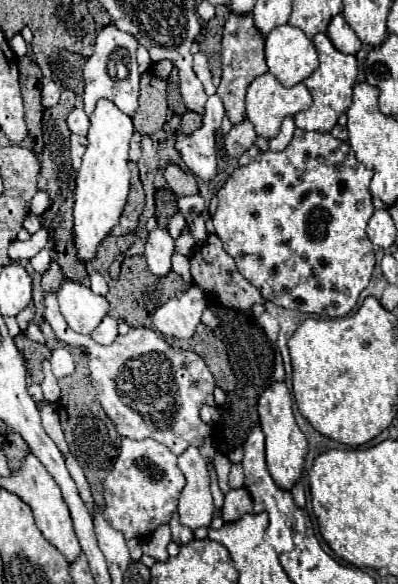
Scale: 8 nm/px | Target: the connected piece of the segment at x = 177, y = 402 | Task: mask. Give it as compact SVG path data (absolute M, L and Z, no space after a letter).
M45 293L45 321L51 323L59 341L87 349L91 385L119 435L129 439L155 439L175 455L191 445L203 445L211 427L201 421L199 409L205 397L213 393L215 377L197 353L171 347L161 335L145 327L131 329L127 335L117 335L107 347L99 345L90 336L69 329L53 293Z

